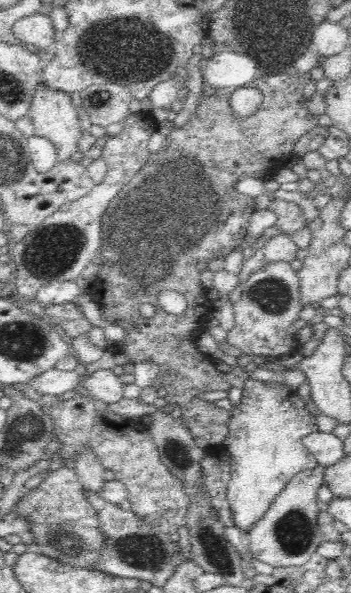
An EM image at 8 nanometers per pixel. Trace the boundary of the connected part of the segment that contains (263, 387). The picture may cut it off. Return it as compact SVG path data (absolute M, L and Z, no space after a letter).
M249 377L243 379L243 394L240 403L231 412L229 436L222 447L230 457L228 484L228 502L234 514L234 524L242 531L248 532L251 525L257 523L272 506L274 499L294 481L294 477L302 471L310 471L319 466L318 461L306 448L303 439L311 433L318 432L314 424L315 416L306 408L297 390L277 381L256 380Z

